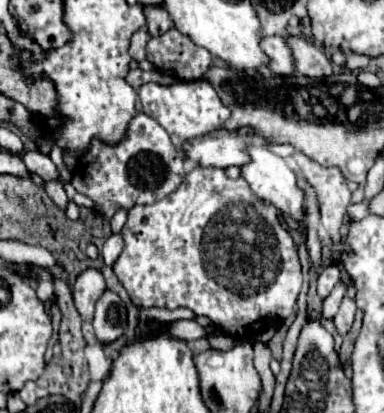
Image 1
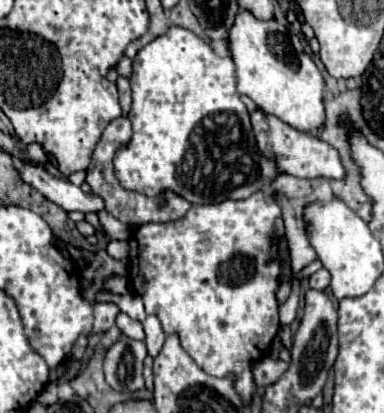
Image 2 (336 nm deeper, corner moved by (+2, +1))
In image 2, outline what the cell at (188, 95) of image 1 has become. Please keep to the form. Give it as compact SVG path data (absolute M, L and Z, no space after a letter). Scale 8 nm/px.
M170 27L162 37L138 51L132 67L132 109L128 113L132 139L114 155L114 175L124 189L148 197L172 191L194 205L210 205L226 199L246 199L280 175L276 161L264 157L256 145L248 109L236 91L236 65L230 55L220 57L192 31Z

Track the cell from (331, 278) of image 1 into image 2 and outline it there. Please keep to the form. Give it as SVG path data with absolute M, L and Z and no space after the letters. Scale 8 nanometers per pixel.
M318 269L310 279L308 279L308 285L310 289L318 289L318 291L324 291L328 285L330 285L330 273L328 269Z

